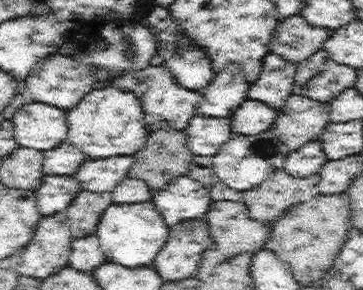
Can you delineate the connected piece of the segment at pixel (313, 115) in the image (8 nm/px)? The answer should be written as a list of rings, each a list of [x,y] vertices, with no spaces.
[[[293,94],[287,100],[285,106],[279,109],[277,120],[271,125],[270,130],[281,139],[281,142],[287,146],[290,153],[295,152],[295,150],[308,145],[309,142],[320,140],[327,125],[330,123],[330,112],[331,107],[327,103]]]

